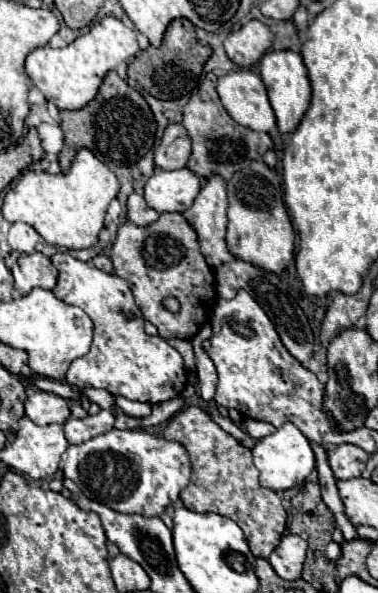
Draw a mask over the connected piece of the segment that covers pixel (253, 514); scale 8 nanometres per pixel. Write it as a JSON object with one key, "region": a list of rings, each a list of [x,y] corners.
{"region":[[[185,406],[177,412],[169,420],[163,436],[181,442],[191,458],[191,482],[181,492],[183,504],[195,512],[217,512],[235,520],[245,532],[251,552],[259,558],[267,558],[271,550],[279,546],[287,530],[287,512],[281,498],[273,490],[261,486],[251,450],[241,446],[199,406]]]}

